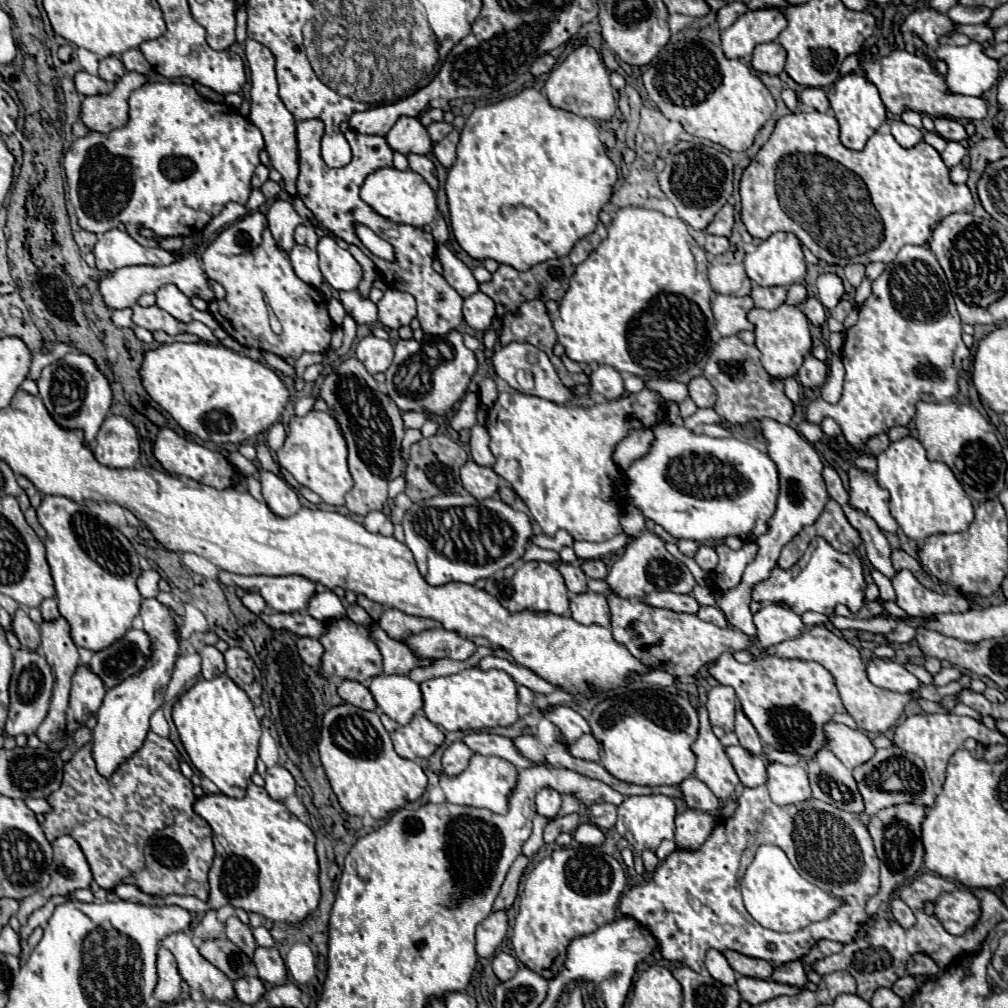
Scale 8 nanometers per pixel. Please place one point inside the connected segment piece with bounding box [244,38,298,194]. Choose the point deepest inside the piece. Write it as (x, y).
(268, 113)

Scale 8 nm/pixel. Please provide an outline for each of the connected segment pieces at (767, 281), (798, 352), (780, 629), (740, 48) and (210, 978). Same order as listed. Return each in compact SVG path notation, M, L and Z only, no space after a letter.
M776 232L744 258L746 274L760 286L790 286L806 276L806 260L794 234Z
M780 304L776 310L764 310L764 308L752 308L748 310L748 320L754 324L754 336L756 336L756 348L760 350L760 360L766 372L774 378L788 378L796 376L798 368L804 362L804 356L812 350L812 338L808 332L808 320L804 312L798 306Z
M776 604L762 606L754 614L754 624L758 628L760 646L772 646L772 644L796 638L804 628L798 614L794 614L792 610L780 608Z
M782 8L748 10L736 24L722 30L722 48L728 58L744 58L754 46L772 42L786 28L788 20Z
M176 932L166 936L160 944L174 954L174 958L178 960L180 976L192 990L198 990L206 998L220 1002L236 998L232 982L218 968L214 968L200 956L198 948L192 944L190 934Z

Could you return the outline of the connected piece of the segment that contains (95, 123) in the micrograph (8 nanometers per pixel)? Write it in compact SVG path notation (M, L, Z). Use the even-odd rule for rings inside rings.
M126 72L106 96L86 96L80 108L80 120L88 130L108 134L128 122L128 96L140 88L146 78L138 72Z

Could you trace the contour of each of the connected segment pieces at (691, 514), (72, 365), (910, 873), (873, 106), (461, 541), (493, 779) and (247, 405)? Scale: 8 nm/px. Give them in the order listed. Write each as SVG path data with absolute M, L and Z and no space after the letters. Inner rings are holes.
M664 422L652 428L656 440L648 456L636 460L626 470L626 482L620 486L618 494L626 496L630 504L636 504L642 514L676 538L690 538L696 542L702 540L722 540L726 536L738 536L742 540L754 540L766 532L766 522L776 510L776 500L780 492L778 468L774 460L734 436L728 438L710 438L704 434L692 434L684 426L666 426Z
M70 352L64 358L44 366L38 380L38 392L52 418L64 428L80 428L86 434L86 442L92 442L110 410L112 388L108 378L98 370L92 356L84 352Z
M904 802L904 804L896 804L896 806L888 806L884 810L880 810L878 814L872 816L870 824L868 824L868 832L874 840L874 848L876 854L880 858L880 900L890 900L892 892L900 886L910 882L922 868L922 856L924 856L924 848L920 844L920 824L924 820L924 806L920 804L912 804L912 802ZM874 822L880 822L884 826L874 826Z
M846 74L840 80L836 80L836 84L828 90L828 100L840 124L840 140L852 150L864 148L866 140L886 120L886 108L880 100L880 92L864 74Z
M436 496L414 502L402 518L406 546L412 550L422 578L432 586L446 582L474 584L522 558L532 534L530 518L512 510L498 498L476 500L474 496Z
M474 754L470 766L460 772L458 776L448 776L440 772L440 788L446 794L446 800L458 806L472 806L472 808L486 808L496 814L508 812L508 794L512 784L516 784L516 768L508 760L500 760L498 756L482 756Z
M164 344L144 354L138 374L148 396L188 434L216 444L238 444L254 438L278 422L288 404L288 390L272 368L220 344Z

